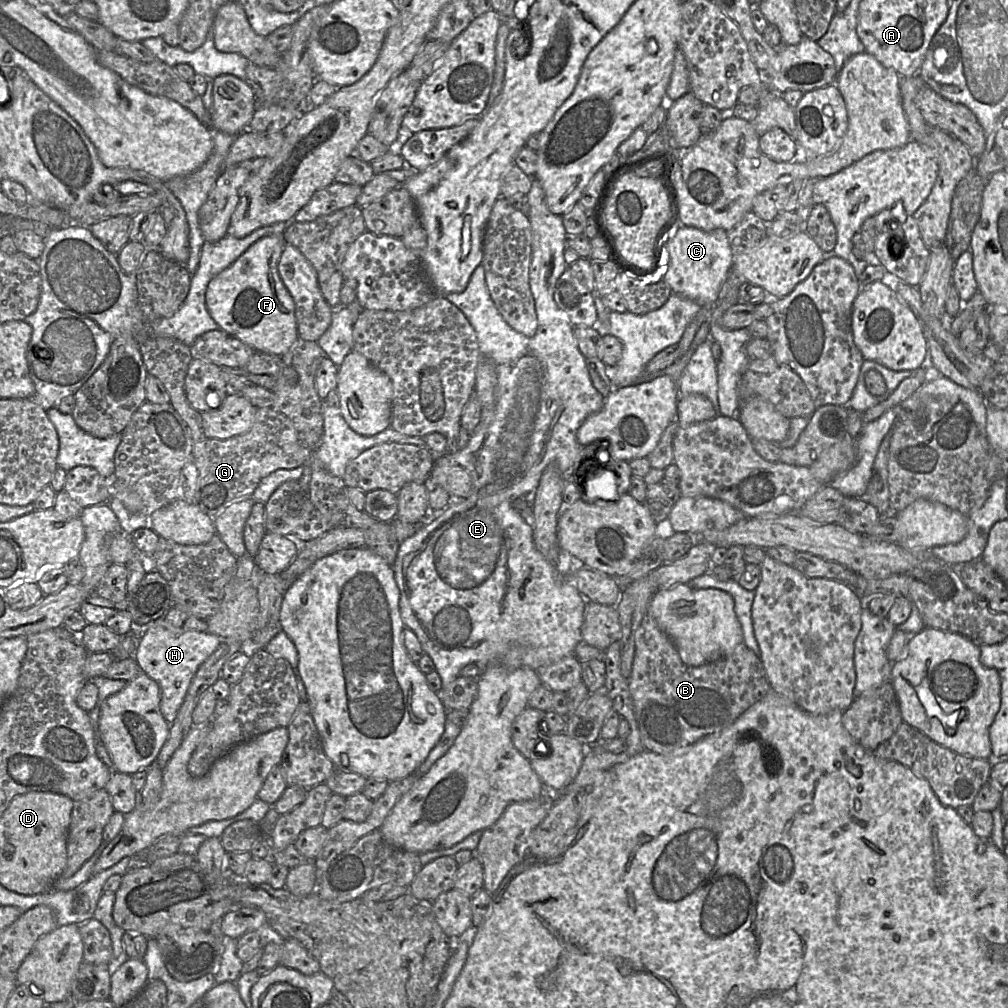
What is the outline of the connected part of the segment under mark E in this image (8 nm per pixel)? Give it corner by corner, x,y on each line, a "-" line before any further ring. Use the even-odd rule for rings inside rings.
533,179
530,192
527,194
530,211
528,214
532,232
532,261
530,265
529,281
531,293
535,301
538,326
535,334
531,337
514,330
503,318
494,301
491,298
486,284
484,266
479,265
473,272
467,288
461,293
450,293
445,297
452,304
457,306
466,316
474,328
479,343
479,350
482,356
490,358
496,366
497,386
495,400
492,406
482,408
480,422
470,433
470,438
464,448
456,452
445,453
461,465
472,479
472,490
467,497
451,497
447,506
440,512
430,512
424,519
423,525
409,538
400,543
396,559
393,563
393,572
396,584
399,588
399,609
404,625
411,629
419,639
424,653
428,654
434,662
435,671
442,681
442,688
447,687
458,676
461,669
474,663
481,669
481,673
490,665
501,665
506,668
516,669
530,667
535,671
541,667
550,665
567,656
574,656
577,644
582,641
581,626
584,620
584,609
586,599
576,588
570,576
561,574
554,562
548,561
537,549
533,528
513,507
513,501
527,493
534,491
540,481
543,472
548,467
555,467
559,473
564,474
576,461
585,445
578,443
576,433
584,420
590,415
598,412
604,405
605,397
594,387
586,365
586,358
580,352
577,340
573,332
568,315
561,310
554,300
554,290
558,279
569,268
565,261
565,250
568,247
568,234
565,230
563,217
553,214
547,206
546,197
537,197
538,179

